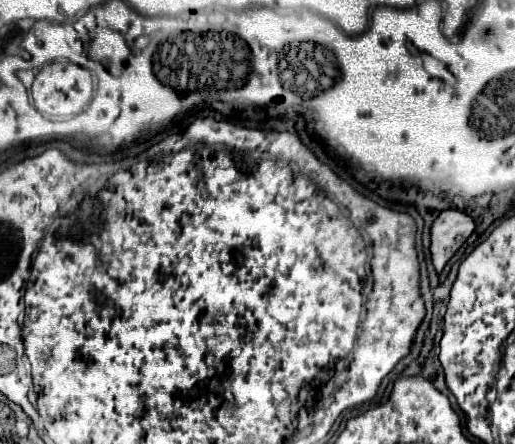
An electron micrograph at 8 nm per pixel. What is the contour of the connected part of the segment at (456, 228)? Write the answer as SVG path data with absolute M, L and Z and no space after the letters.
M441 211L431 227L431 257L437 273L443 271L447 261L475 231L475 221L463 211Z

